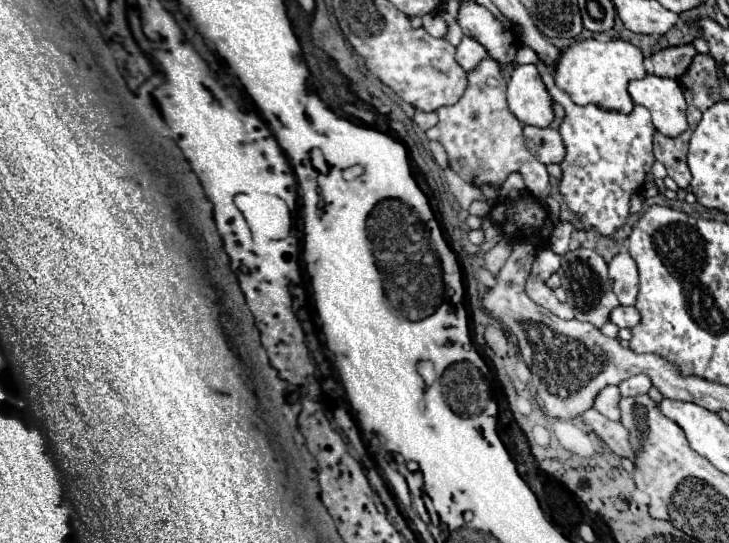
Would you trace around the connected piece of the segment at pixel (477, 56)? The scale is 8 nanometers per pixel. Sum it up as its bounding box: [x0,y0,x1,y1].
[455,36,487,70]

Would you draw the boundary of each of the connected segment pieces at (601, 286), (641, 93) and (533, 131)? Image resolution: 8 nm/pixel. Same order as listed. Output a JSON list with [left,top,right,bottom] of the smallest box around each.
[[559,248,619,328],[629,74,685,136],[523,124,565,164]]

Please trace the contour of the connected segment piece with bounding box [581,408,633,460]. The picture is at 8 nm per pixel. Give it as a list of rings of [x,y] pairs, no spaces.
[[[589,408],[581,418],[615,454],[633,460],[633,450],[629,446],[627,432],[625,432],[625,428],[623,428],[621,422],[613,422],[613,420],[605,418],[595,408]]]

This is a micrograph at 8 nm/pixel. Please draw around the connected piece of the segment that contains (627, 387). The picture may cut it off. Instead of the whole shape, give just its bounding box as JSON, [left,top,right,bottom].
[619,374,651,396]

